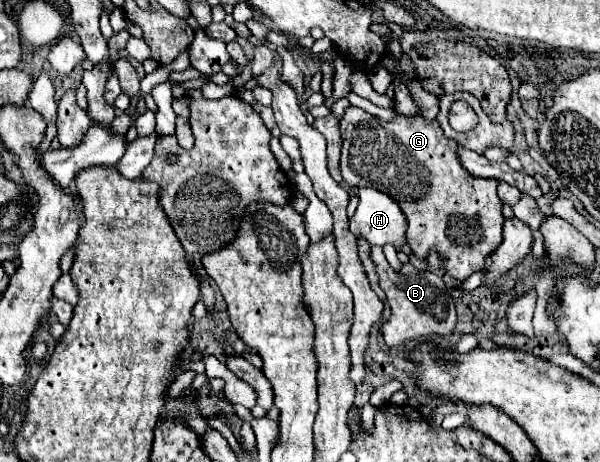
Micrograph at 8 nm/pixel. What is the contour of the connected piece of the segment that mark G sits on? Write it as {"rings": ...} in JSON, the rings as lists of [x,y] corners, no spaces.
{"rings":[[[348,107],[340,121],[342,131],[342,177],[352,187],[376,187],[390,193],[408,219],[406,241],[418,259],[426,259],[434,249],[442,261],[444,271],[456,279],[468,279],[472,273],[486,267],[486,257],[500,245],[502,239],[502,201],[496,195],[496,179],[472,177],[464,171],[456,157],[456,143],[444,137],[438,121],[424,117],[404,119],[396,115],[392,121],[382,121],[360,107]]]}

